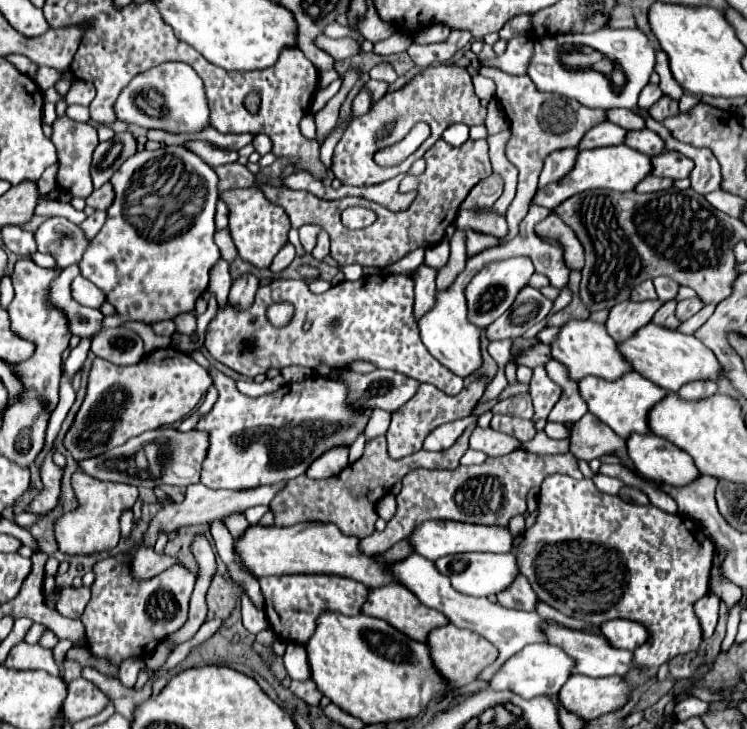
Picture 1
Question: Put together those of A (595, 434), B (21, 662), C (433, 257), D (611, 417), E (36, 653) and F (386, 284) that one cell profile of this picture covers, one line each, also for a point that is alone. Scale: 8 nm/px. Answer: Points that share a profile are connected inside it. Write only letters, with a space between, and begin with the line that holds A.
A
B E
C
D
F

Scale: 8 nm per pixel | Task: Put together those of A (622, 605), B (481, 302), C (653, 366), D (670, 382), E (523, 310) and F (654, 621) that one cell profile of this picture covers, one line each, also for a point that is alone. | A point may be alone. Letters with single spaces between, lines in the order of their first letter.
A F
B
C D
E

